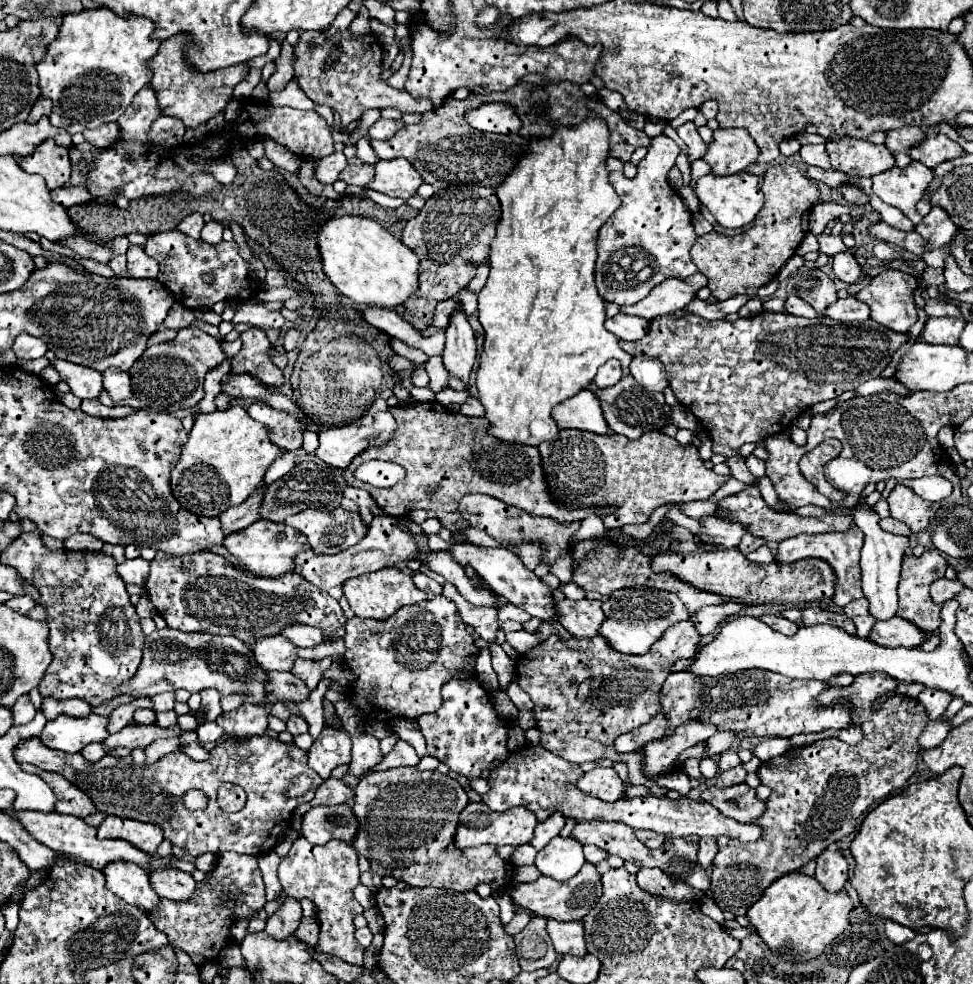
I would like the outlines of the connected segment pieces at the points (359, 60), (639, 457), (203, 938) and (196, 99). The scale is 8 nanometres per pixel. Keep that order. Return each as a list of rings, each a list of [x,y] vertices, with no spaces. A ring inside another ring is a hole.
[[[303,32],[299,44],[295,46],[295,76],[299,80],[301,90],[315,102],[315,104],[327,104],[335,112],[341,114],[343,126],[355,122],[365,110],[371,108],[397,108],[401,114],[407,112],[427,112],[431,110],[431,102],[427,100],[415,100],[411,94],[393,90],[383,78],[383,46],[379,38],[353,38],[349,32],[335,34],[331,38],[325,38],[321,32]]]
[[[559,430],[559,434],[553,440],[539,444],[539,454],[541,454],[541,468],[545,472],[545,482],[553,502],[567,510],[613,508],[613,512],[601,516],[607,528],[621,528],[625,524],[643,524],[647,522],[647,518],[655,508],[667,502],[707,500],[727,480],[727,476],[719,476],[703,466],[703,460],[693,444],[683,446],[675,438],[663,432],[647,432],[639,440],[629,440],[619,434],[599,436],[585,430]]]
[[[223,852],[219,854],[217,866],[211,872],[207,884],[197,884],[195,898],[191,902],[171,902],[163,900],[155,910],[149,912],[149,918],[155,922],[159,930],[163,930],[169,942],[181,950],[185,950],[191,960],[201,966],[203,962],[217,958],[229,940],[229,926],[239,918],[247,918],[253,912],[261,910],[265,900],[265,884],[261,880],[261,872],[257,866],[257,856]]]
[[[175,34],[161,42],[159,54],[151,58],[151,70],[153,70],[153,80],[151,86],[159,92],[159,106],[165,116],[177,116],[183,120],[183,124],[189,126],[199,126],[213,118],[217,112],[225,110],[227,100],[233,94],[233,88],[245,80],[249,74],[247,64],[235,64],[227,70],[213,70],[213,72],[197,72],[187,64],[185,58],[185,48],[187,48],[187,36]]]

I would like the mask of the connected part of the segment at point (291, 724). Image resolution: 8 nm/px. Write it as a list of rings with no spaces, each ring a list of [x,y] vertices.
[[[291,716],[287,720],[287,730],[293,734],[293,736],[299,736],[303,732],[307,732],[307,722],[303,718],[297,718],[297,716]]]

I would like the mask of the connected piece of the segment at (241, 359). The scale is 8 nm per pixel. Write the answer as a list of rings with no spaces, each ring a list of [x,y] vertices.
[[[249,328],[241,334],[243,348],[233,356],[231,370],[233,372],[247,372],[255,374],[263,384],[267,386],[281,386],[283,374],[281,370],[271,362],[269,350],[271,342],[267,340],[267,334],[261,328]]]

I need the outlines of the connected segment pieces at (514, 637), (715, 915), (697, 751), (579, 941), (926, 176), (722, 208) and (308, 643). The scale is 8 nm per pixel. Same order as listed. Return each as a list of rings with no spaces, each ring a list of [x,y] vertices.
[[[519,630],[519,632],[509,632],[507,634],[507,642],[519,652],[519,654],[525,654],[527,650],[535,648],[541,640],[539,634],[531,634],[531,632],[525,632],[525,630]]]
[[[705,898],[703,900],[703,904],[701,904],[701,910],[703,910],[703,914],[707,914],[709,918],[713,918],[717,924],[723,924],[725,922],[725,918],[723,918],[723,912],[713,904],[713,900],[711,898]]]
[[[699,742],[699,744],[695,744],[695,746],[691,746],[691,748],[687,748],[687,750],[683,750],[681,754],[679,754],[679,764],[685,764],[685,760],[689,760],[689,758],[695,758],[695,760],[699,760],[703,754],[705,754],[705,750],[707,750],[707,746],[705,746],[705,742]]]
[[[549,918],[547,920],[547,932],[549,932],[553,946],[559,954],[575,954],[575,956],[587,954],[585,930],[583,930],[581,920],[559,922],[555,918]]]
[[[911,162],[907,168],[893,166],[891,170],[873,176],[873,192],[889,206],[899,208],[907,214],[915,224],[923,218],[915,210],[915,204],[921,200],[923,190],[929,186],[933,178],[933,170],[923,166],[921,162]]]
[[[737,172],[731,176],[707,174],[703,178],[697,178],[695,192],[697,192],[699,202],[703,206],[707,206],[707,210],[715,216],[715,220],[723,228],[731,228],[731,230],[737,230],[737,228],[743,228],[745,224],[749,224],[763,206],[763,192],[759,186],[759,178],[749,172]]]
[[[299,624],[287,626],[287,630],[283,630],[283,636],[289,638],[299,648],[313,648],[315,644],[323,642],[321,630],[313,626],[299,626]]]

